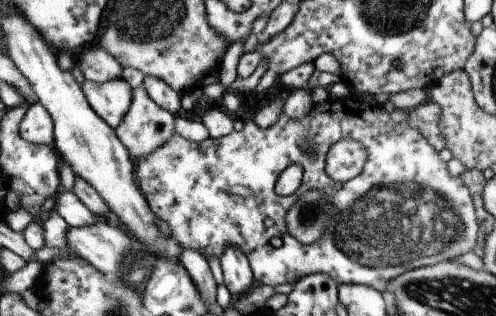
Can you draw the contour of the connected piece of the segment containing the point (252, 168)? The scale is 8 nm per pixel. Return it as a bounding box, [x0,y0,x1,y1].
[136,96,477,291]

